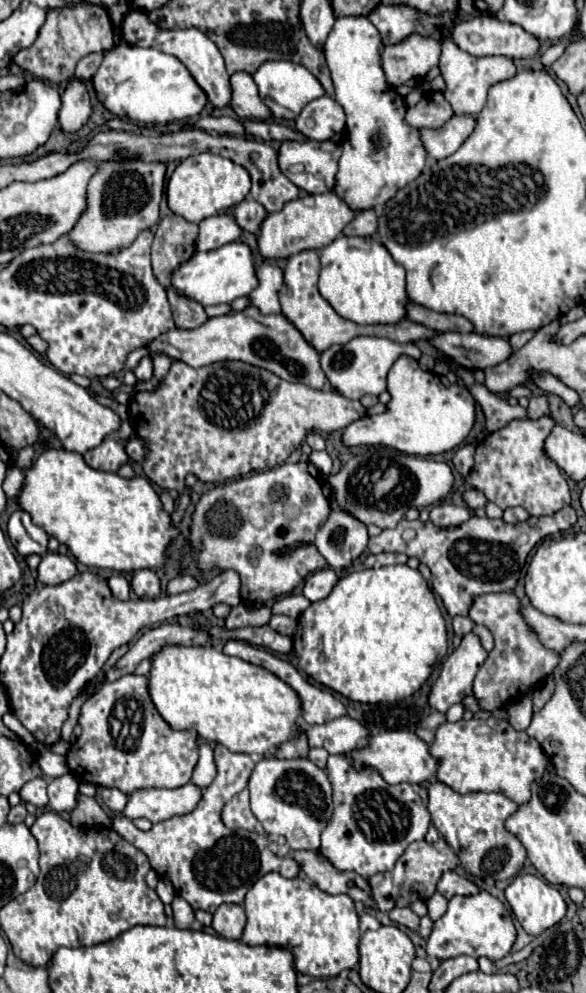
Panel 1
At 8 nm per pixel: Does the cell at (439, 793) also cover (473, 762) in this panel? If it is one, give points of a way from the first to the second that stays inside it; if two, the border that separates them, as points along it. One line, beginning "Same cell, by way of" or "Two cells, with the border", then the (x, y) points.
Two cells, with the border (434, 779), (445, 783), (448, 787), (454, 789), (456, 793), (503, 793), (508, 799), (518, 803), (519, 806)

